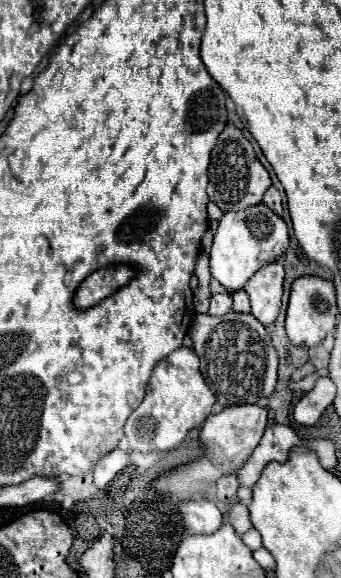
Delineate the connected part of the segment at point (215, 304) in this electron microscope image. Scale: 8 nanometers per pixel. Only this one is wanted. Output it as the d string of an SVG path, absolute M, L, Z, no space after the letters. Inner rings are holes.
M216 293L210 299L210 315L224 315L232 307L232 297L228 293Z

